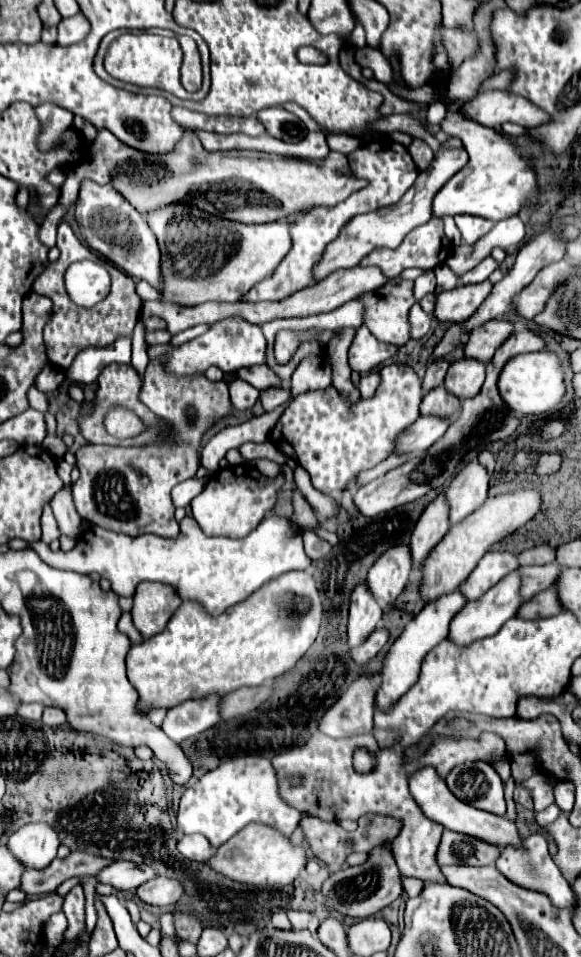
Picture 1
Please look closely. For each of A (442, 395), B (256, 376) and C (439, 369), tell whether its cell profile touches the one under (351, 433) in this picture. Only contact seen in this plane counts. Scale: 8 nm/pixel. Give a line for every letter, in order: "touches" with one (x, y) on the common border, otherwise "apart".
A: touches (420, 404)
B: apart
C: touches (421, 385)

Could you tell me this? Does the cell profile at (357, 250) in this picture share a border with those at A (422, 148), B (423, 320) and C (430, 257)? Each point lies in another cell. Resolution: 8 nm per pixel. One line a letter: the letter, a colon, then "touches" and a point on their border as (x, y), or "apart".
A: touches (429, 162)
B: apart
C: touches (399, 244)

